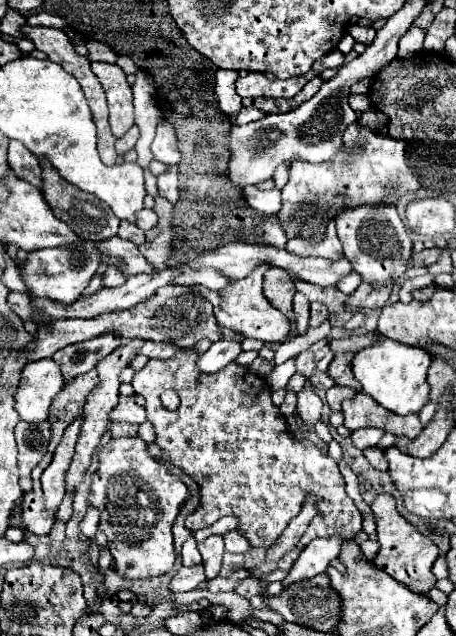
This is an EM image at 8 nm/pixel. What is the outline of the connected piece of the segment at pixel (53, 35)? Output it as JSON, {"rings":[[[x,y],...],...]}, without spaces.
{"rings":[[[25,26],[23,32],[27,34],[27,38],[35,44],[35,48],[37,48],[39,52],[45,52],[47,58],[49,58],[51,62],[59,64],[65,72],[69,72],[69,74],[73,74],[73,76],[77,78],[77,82],[81,84],[81,88],[83,88],[83,92],[85,92],[85,98],[87,98],[87,102],[89,102],[89,106],[91,106],[93,122],[97,124],[97,150],[99,150],[99,156],[101,156],[103,164],[107,164],[107,166],[115,164],[115,158],[117,158],[117,152],[115,152],[115,148],[113,148],[115,136],[113,136],[111,130],[109,130],[109,112],[107,112],[105,92],[103,92],[103,88],[101,88],[101,82],[99,82],[97,76],[93,74],[93,70],[91,70],[91,66],[89,66],[89,60],[87,60],[85,56],[79,56],[79,54],[75,52],[73,44],[69,42],[69,38],[65,36],[63,30],[57,30],[57,28],[31,28],[31,26]]]}

